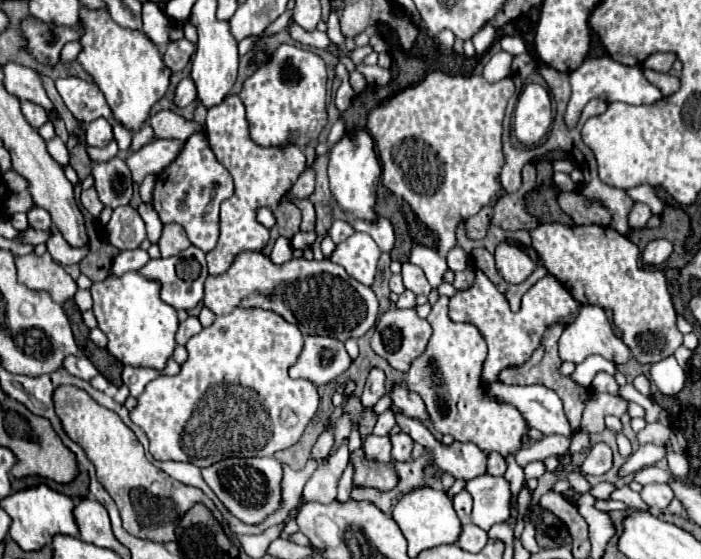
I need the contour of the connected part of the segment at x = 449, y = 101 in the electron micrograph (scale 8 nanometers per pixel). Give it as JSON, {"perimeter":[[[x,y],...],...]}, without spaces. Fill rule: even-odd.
{"perimeter":[[[430,72],[419,84],[405,88],[387,104],[377,106],[369,114],[367,132],[375,140],[379,152],[383,186],[401,196],[417,218],[439,236],[437,252],[443,258],[451,248],[455,248],[455,228],[469,216],[477,214],[481,206],[489,204],[497,192],[505,194],[499,182],[499,172],[505,162],[501,134],[505,106],[513,92],[515,86],[511,78],[491,84],[479,74],[447,76],[443,72]]]}

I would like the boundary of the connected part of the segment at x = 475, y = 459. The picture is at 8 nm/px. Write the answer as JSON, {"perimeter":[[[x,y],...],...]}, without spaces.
{"perimeter":[[[397,414],[397,424],[403,432],[407,432],[417,444],[425,446],[425,450],[433,456],[435,464],[445,472],[451,474],[455,480],[471,480],[477,476],[483,476],[487,472],[487,452],[477,448],[471,442],[453,442],[451,446],[445,446],[439,442],[427,428],[405,414]]]}

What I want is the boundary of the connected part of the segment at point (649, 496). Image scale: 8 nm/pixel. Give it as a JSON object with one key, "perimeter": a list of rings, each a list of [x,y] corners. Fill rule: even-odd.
{"perimeter":[[[647,484],[641,490],[641,498],[651,510],[657,508],[661,514],[667,514],[667,508],[673,500],[673,490],[667,484]]]}

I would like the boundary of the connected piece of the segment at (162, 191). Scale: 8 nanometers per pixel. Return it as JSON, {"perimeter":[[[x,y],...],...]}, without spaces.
{"perimeter":[[[195,132],[187,138],[179,156],[157,174],[153,188],[153,208],[159,214],[163,224],[177,222],[185,228],[193,246],[203,252],[213,250],[217,244],[217,222],[219,222],[219,204],[233,194],[233,178],[223,164],[215,158],[209,140],[203,132]]]}

